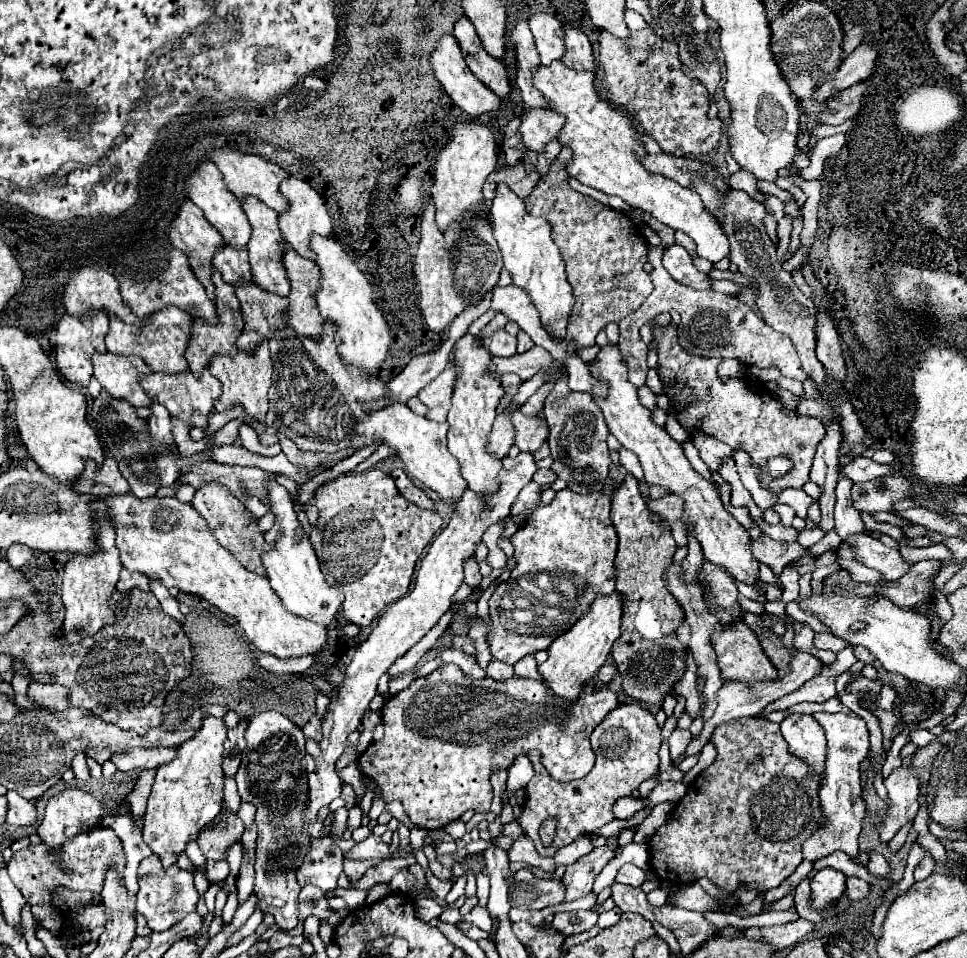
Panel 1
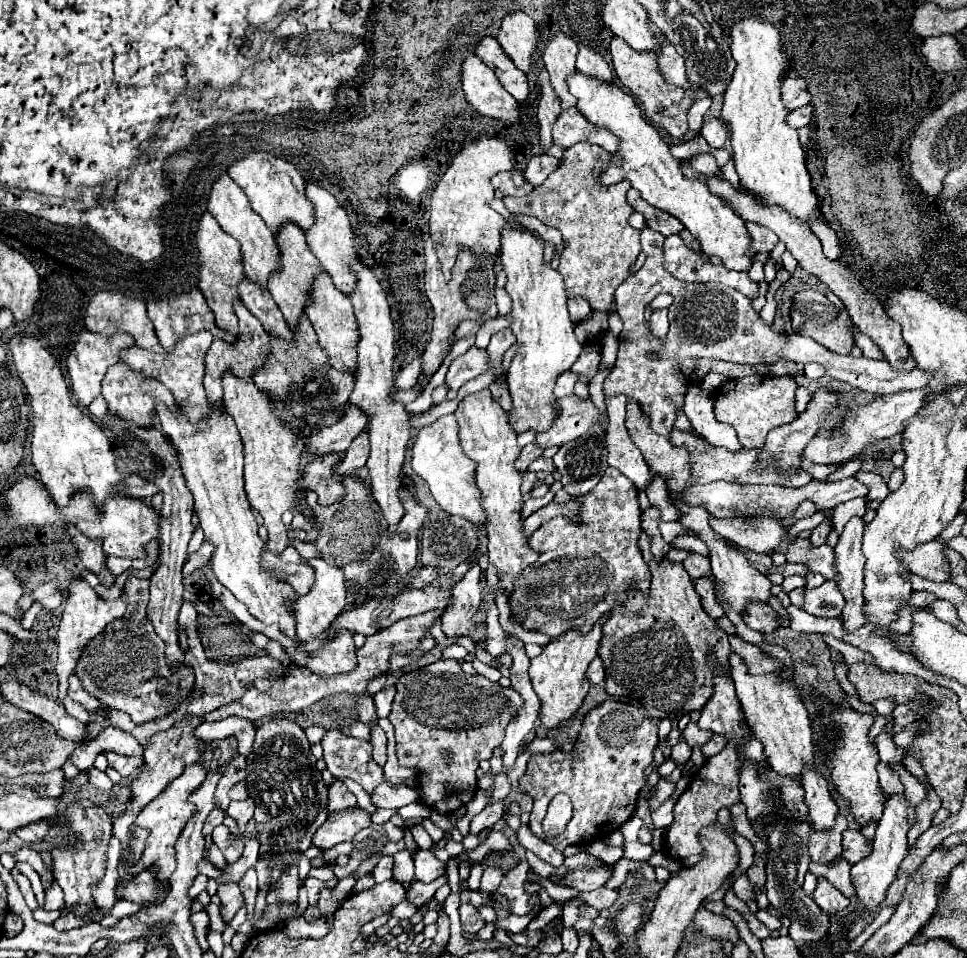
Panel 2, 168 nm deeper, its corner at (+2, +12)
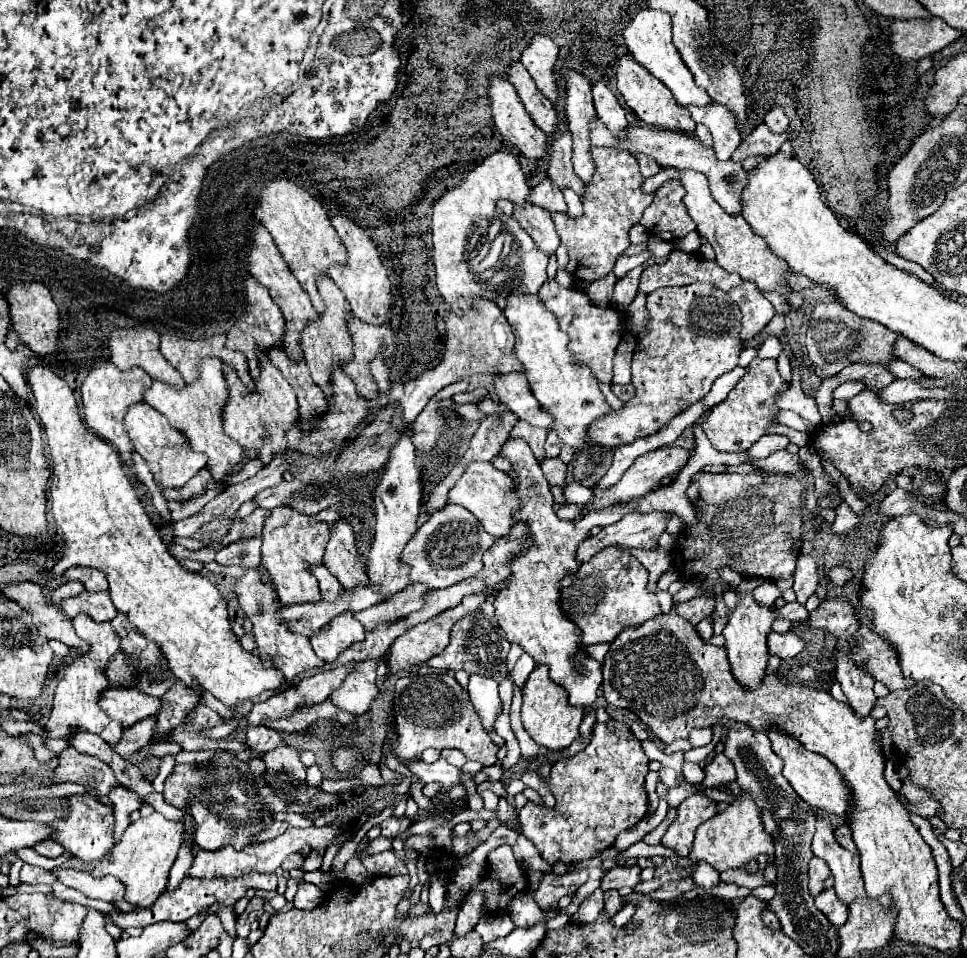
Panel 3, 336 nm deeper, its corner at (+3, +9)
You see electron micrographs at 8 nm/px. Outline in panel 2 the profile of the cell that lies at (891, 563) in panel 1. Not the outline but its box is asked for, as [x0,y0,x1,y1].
[899,540,951,582]

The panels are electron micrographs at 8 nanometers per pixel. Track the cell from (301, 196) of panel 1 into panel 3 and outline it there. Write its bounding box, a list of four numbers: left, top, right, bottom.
[328,217,394,325]

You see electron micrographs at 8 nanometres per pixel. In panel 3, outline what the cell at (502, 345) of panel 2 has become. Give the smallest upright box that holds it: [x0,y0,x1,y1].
[512,373,554,431]

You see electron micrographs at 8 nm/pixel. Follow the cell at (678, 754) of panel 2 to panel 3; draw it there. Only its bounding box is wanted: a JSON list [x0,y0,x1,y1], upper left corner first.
[684,763,704,783]

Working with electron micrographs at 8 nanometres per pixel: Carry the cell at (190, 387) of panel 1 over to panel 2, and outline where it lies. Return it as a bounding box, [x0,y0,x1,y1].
[155,400,297,638]

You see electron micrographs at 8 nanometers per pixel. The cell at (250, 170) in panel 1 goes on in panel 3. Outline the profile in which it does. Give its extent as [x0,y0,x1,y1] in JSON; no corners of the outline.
[256,179,348,313]

